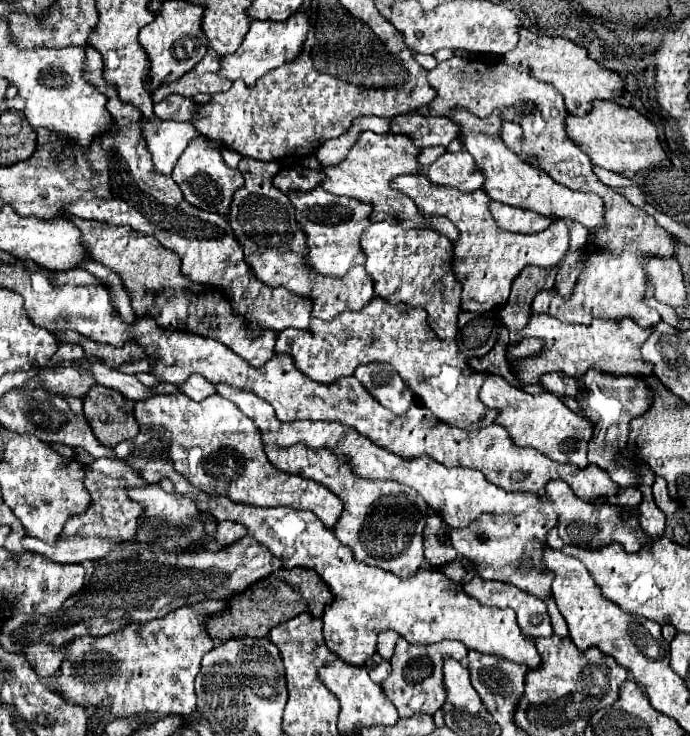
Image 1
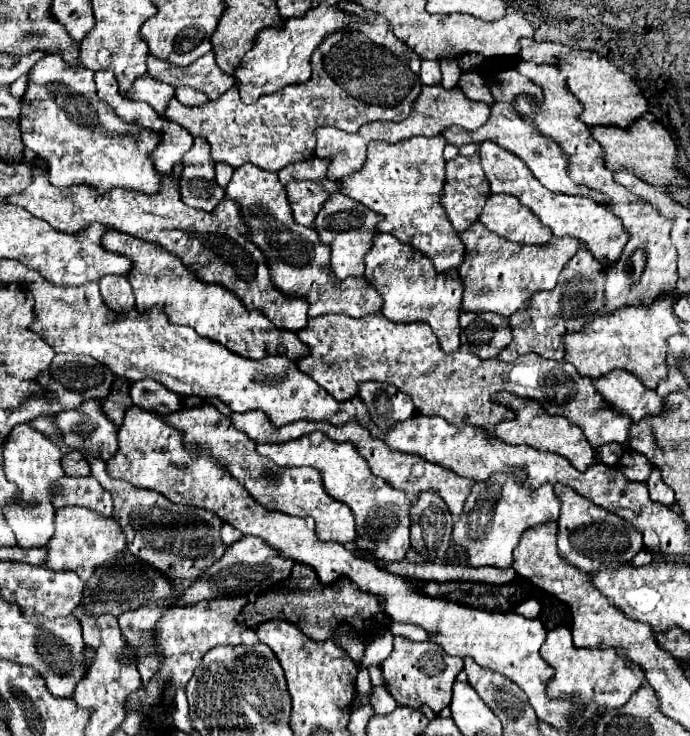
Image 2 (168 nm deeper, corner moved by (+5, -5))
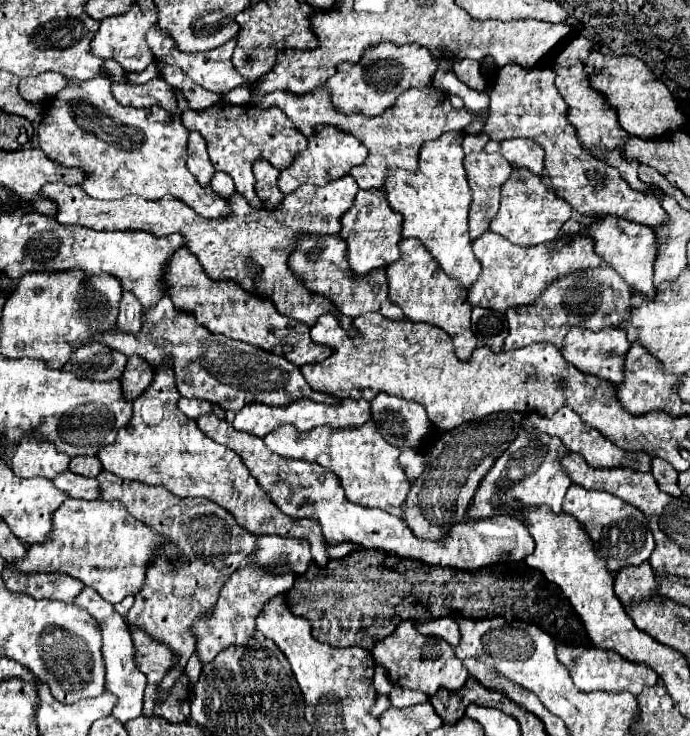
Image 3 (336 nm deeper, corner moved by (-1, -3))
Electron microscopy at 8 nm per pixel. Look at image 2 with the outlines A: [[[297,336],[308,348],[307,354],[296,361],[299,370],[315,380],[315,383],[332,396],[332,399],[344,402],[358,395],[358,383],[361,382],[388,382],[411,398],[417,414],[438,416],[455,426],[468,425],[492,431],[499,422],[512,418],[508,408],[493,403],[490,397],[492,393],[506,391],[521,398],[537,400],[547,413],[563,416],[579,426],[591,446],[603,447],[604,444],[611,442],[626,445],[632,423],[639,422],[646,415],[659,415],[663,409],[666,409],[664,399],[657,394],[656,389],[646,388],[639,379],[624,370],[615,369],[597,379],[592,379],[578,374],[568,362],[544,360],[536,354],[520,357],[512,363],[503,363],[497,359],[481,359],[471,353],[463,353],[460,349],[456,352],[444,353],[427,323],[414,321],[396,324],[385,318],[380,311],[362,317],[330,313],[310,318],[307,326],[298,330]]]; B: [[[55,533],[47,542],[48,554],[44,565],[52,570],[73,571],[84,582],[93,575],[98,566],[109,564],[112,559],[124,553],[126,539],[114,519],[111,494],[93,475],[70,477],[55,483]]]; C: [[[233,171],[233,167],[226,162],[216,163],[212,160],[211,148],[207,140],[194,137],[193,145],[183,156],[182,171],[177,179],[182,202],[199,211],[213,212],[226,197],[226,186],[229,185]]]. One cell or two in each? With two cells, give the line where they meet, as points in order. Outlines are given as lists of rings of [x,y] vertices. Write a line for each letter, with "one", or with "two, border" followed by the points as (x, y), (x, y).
A: two, border (592, 379), (591, 383), (594, 389), (606, 403), (625, 415), (632, 422)
B: two, border (56, 509), (67, 506), (86, 507), (107, 518), (113, 519)
C: two, border (216, 163), (215, 179), (225, 188)

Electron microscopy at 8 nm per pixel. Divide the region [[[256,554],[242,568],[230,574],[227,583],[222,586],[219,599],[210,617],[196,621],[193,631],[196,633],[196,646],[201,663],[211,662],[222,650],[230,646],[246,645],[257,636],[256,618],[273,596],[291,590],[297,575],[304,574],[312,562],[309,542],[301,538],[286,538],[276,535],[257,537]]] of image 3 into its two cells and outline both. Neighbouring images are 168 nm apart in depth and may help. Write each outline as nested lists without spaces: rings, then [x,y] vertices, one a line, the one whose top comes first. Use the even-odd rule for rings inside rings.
[[[276,535],[257,537],[256,554],[252,555],[251,561],[254,565],[265,567],[272,574],[284,572],[304,574],[309,563],[312,562],[312,552],[309,542],[301,538],[286,538]]]
[[[251,560],[242,568],[230,574],[227,583],[222,586],[219,599],[210,617],[196,621],[193,631],[196,633],[196,646],[201,663],[211,662],[222,650],[230,646],[246,645],[250,639],[257,636],[256,618],[273,596],[291,590],[297,579],[296,573],[284,572],[272,574],[265,567],[254,565]]]

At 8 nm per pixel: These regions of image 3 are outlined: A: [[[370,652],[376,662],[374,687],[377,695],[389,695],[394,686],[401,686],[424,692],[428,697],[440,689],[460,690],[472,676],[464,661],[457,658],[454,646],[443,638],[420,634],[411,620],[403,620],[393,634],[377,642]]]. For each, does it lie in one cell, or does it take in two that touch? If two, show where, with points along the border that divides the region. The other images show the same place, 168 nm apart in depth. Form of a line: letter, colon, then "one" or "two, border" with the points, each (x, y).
A: two, border (376, 665), (379, 664), (385, 670), (387, 677), (394, 685)

